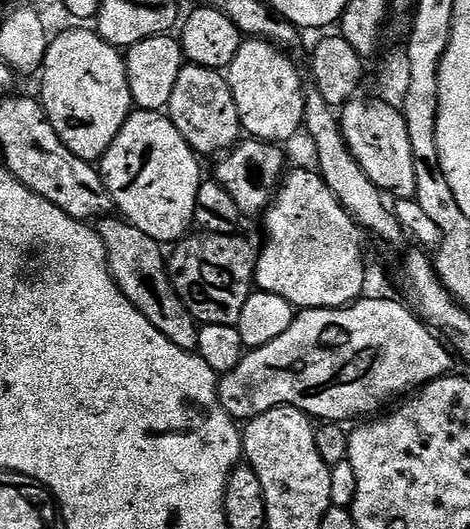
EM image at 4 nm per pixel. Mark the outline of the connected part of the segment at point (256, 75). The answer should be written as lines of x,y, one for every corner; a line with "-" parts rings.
267,40
241,41
234,60
226,68
228,87
232,90
234,104
238,104
238,116
240,125
245,135
253,139
284,144
287,138
292,138
296,133
301,133
304,124
304,91
306,82
300,79
296,66
288,58
289,55
283,49
277,48

